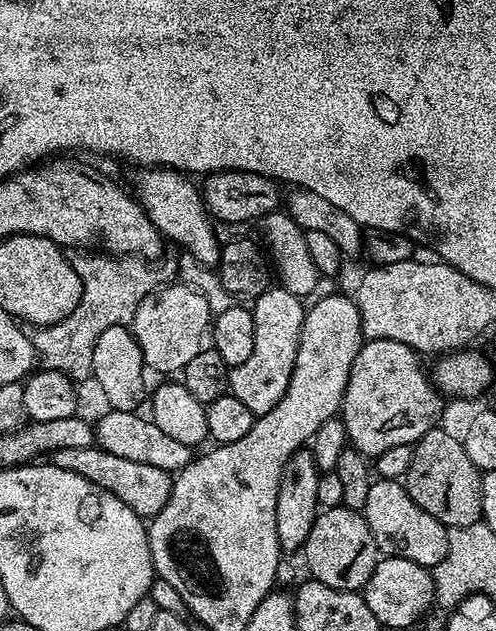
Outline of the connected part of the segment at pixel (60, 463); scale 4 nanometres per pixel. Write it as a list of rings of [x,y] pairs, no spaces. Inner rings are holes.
[[[96,444],[87,448],[59,448],[51,455],[51,462],[67,472],[75,472],[75,476],[83,476],[83,480],[91,480],[91,484],[111,492],[111,496],[119,496],[119,500],[123,500],[123,504],[127,504],[127,508],[131,508],[131,512],[138,514],[142,520],[152,520],[156,514],[163,512],[163,504],[171,500],[174,475],[170,471],[151,464],[139,464],[136,460],[123,460],[123,456],[115,456],[115,452],[102,450]]]

